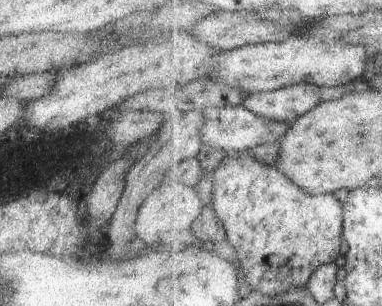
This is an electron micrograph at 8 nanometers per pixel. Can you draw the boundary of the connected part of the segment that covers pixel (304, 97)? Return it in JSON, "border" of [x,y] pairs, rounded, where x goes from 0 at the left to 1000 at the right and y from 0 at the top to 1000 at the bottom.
{"border":[[[791,271],[720,297],[657,307],[636,346],[681,379],[770,402],[840,343],[840,330],[840,281]]]}

